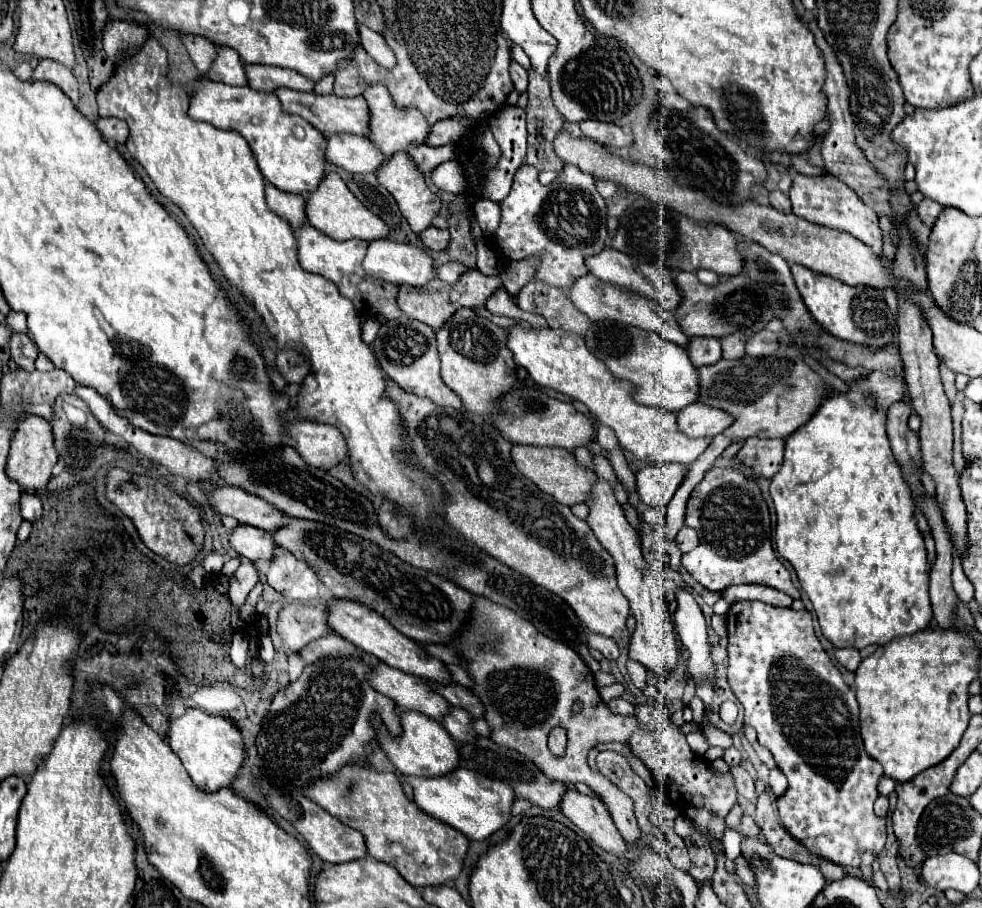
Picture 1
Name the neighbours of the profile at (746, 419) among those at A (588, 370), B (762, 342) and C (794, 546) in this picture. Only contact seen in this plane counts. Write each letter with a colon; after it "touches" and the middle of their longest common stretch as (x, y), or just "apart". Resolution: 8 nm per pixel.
A: touches (702, 453)
B: touches (762, 356)
C: touches (811, 416)

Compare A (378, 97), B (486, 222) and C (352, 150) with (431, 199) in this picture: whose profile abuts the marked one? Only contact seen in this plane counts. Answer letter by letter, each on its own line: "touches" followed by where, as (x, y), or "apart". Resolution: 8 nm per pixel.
A: touches (397, 152)
B: apart
C: touches (380, 165)

